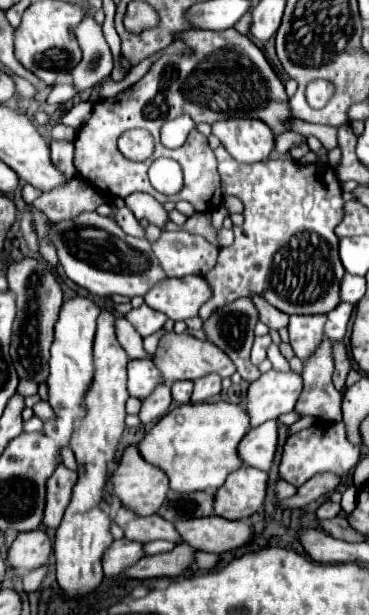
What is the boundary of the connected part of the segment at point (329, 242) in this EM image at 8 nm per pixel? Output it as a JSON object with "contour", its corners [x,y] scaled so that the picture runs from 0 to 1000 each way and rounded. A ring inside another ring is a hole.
{"contour":[[[599,236],[583,242],[583,255],[593,265],[593,285],[604,298],[604,317],[648,320],[664,333],[664,363],[659,369],[637,369],[637,392],[615,405],[593,408],[593,421],[583,437],[561,444],[561,457],[572,460],[577,483],[561,489],[539,515],[561,522],[577,506],[610,499],[653,483],[713,483],[724,493],[751,499],[778,512],[854,512],[892,509],[913,499],[919,486],[919,460],[930,454],[930,431],[919,421],[919,389],[902,372],[930,356],[930,324],[924,301],[897,272],[881,268],[837,268],[805,272],[789,259],[729,259],[713,265],[659,268],[642,265]]]}

